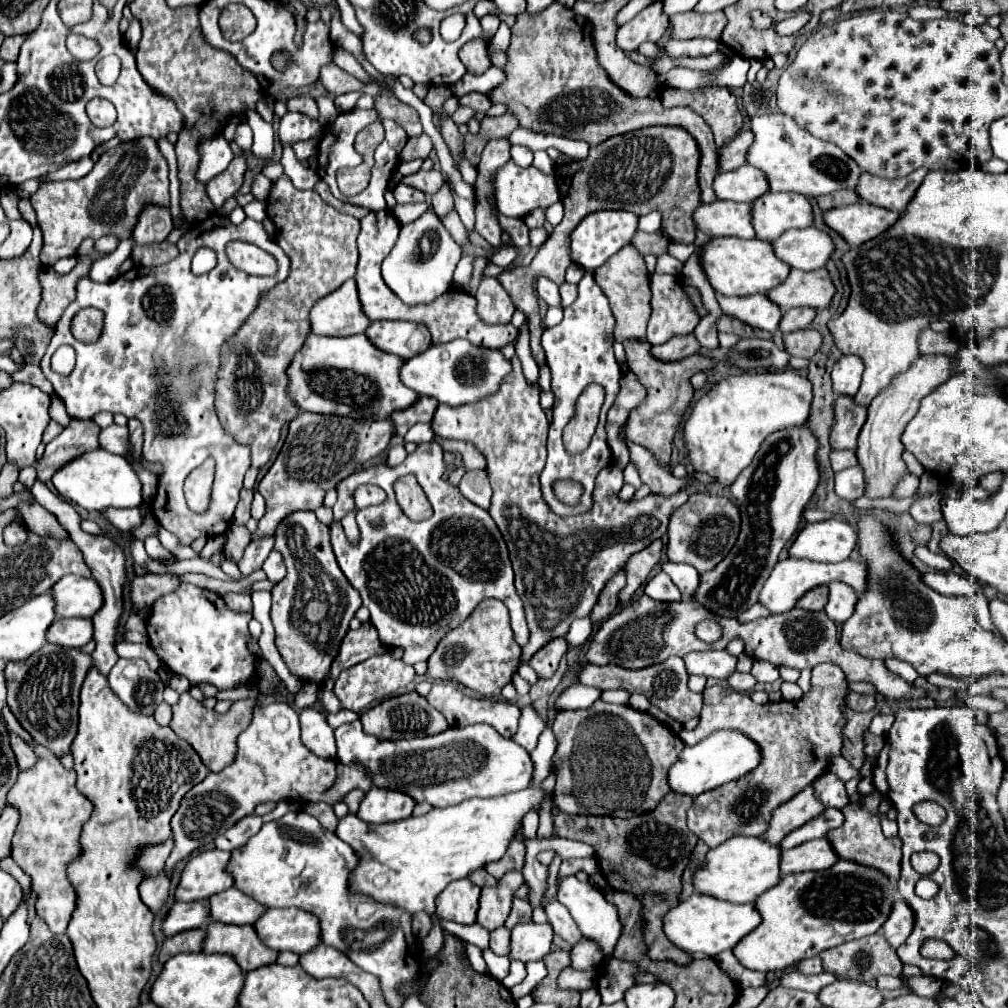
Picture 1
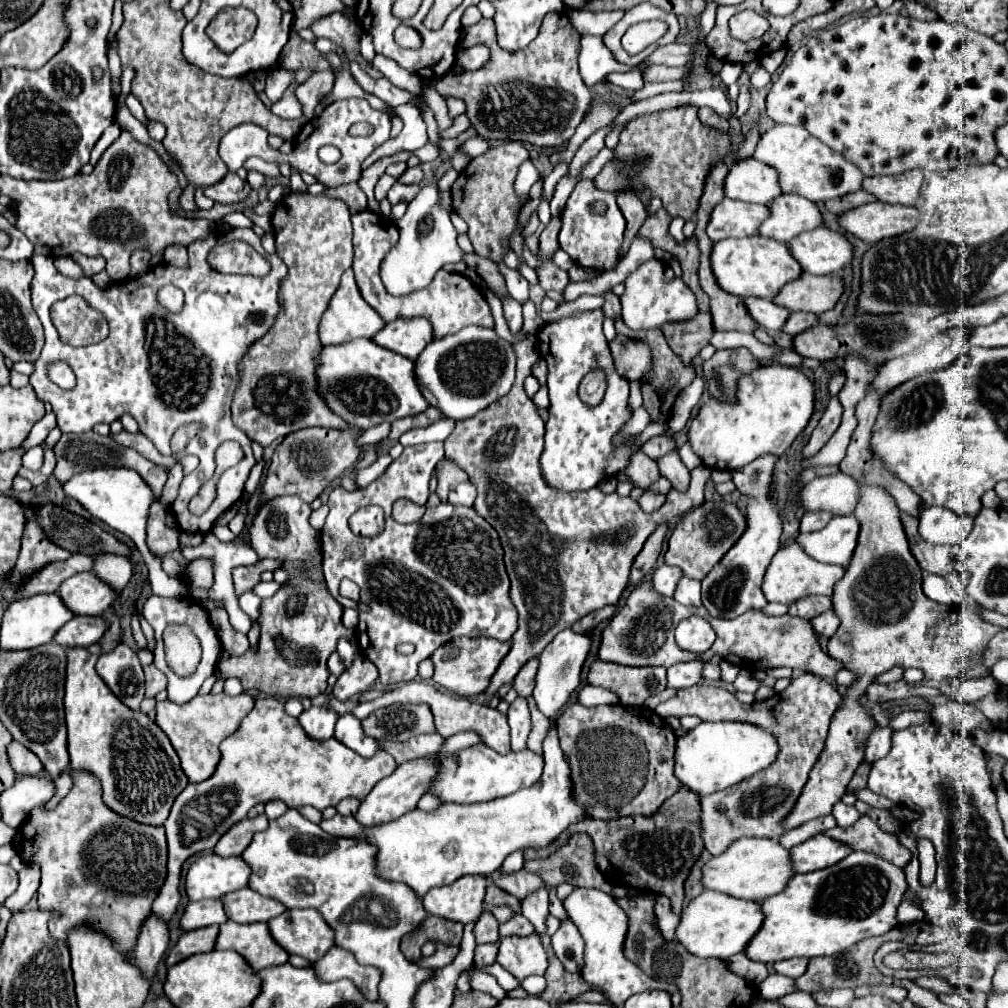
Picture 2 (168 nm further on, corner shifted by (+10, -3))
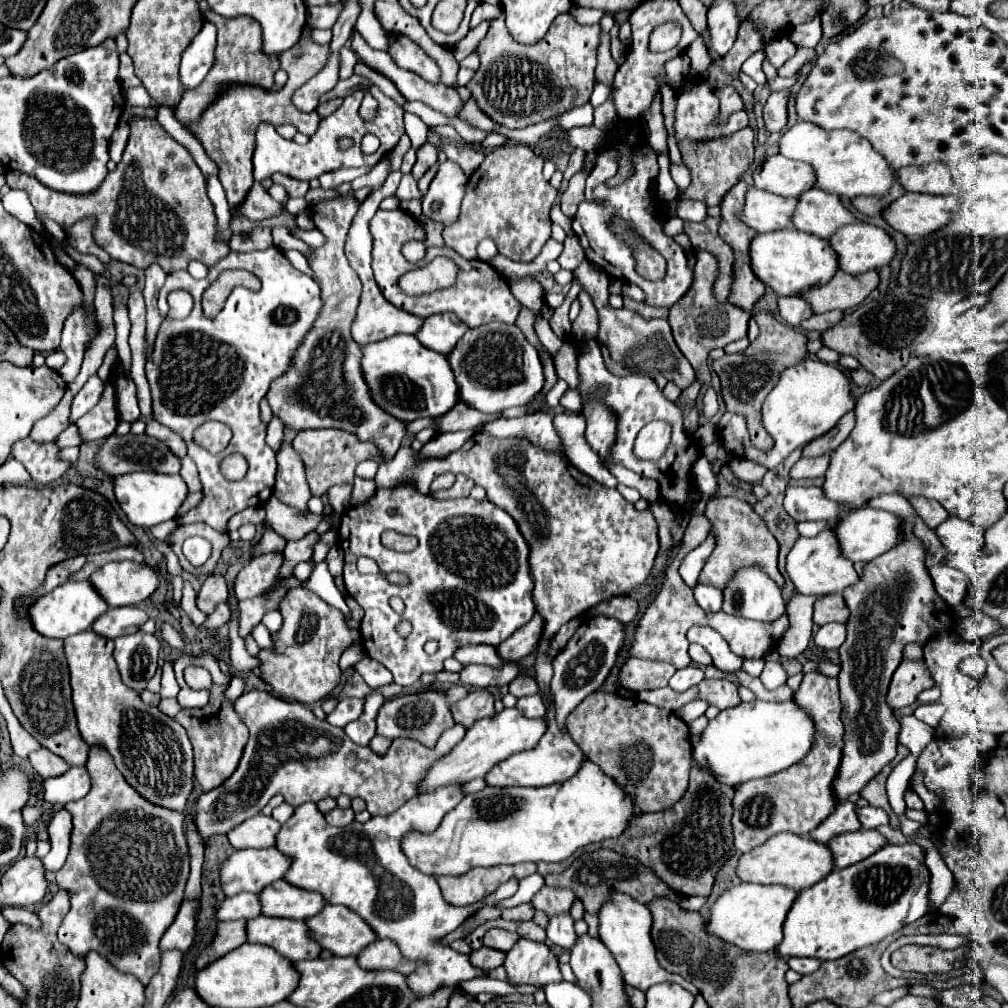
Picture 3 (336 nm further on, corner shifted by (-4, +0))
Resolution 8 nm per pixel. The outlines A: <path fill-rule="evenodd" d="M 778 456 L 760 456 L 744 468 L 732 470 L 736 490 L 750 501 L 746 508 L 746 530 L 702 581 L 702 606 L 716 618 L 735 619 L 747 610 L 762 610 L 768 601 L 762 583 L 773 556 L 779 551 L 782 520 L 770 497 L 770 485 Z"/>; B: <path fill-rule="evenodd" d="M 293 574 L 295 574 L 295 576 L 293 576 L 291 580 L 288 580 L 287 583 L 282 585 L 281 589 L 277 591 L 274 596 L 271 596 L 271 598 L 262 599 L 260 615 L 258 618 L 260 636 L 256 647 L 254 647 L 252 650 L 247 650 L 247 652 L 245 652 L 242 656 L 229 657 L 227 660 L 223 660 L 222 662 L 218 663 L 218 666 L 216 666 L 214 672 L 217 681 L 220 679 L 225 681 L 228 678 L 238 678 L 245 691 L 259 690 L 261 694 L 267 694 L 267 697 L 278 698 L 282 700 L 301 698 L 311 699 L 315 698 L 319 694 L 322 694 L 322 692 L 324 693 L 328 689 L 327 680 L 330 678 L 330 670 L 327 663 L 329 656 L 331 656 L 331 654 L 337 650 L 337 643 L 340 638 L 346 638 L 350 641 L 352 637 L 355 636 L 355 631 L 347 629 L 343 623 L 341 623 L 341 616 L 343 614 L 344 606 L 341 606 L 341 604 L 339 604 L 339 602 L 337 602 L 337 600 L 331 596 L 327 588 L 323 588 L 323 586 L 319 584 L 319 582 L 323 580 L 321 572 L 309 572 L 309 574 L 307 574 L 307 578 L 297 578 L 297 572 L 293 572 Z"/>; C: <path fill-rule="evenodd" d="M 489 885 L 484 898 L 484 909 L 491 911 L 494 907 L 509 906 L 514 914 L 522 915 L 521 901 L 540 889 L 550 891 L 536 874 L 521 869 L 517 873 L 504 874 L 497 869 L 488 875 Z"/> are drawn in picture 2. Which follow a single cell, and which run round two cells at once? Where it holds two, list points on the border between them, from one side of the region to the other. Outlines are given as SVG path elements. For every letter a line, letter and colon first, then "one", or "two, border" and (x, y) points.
A: one
B: one
C: two, border (489, 883), (495, 883), (519, 900)

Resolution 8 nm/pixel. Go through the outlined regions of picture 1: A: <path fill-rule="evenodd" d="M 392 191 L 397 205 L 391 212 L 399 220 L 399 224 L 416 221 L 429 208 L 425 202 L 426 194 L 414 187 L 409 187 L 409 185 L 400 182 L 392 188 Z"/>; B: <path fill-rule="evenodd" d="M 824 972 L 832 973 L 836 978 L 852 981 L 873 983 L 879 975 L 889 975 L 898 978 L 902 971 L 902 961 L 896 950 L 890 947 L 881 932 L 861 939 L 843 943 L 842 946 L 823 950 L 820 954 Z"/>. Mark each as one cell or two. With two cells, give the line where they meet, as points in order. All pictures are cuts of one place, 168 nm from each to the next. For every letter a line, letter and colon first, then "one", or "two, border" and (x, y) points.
A: two, border (424, 202), (410, 202), (397, 204)
B: one

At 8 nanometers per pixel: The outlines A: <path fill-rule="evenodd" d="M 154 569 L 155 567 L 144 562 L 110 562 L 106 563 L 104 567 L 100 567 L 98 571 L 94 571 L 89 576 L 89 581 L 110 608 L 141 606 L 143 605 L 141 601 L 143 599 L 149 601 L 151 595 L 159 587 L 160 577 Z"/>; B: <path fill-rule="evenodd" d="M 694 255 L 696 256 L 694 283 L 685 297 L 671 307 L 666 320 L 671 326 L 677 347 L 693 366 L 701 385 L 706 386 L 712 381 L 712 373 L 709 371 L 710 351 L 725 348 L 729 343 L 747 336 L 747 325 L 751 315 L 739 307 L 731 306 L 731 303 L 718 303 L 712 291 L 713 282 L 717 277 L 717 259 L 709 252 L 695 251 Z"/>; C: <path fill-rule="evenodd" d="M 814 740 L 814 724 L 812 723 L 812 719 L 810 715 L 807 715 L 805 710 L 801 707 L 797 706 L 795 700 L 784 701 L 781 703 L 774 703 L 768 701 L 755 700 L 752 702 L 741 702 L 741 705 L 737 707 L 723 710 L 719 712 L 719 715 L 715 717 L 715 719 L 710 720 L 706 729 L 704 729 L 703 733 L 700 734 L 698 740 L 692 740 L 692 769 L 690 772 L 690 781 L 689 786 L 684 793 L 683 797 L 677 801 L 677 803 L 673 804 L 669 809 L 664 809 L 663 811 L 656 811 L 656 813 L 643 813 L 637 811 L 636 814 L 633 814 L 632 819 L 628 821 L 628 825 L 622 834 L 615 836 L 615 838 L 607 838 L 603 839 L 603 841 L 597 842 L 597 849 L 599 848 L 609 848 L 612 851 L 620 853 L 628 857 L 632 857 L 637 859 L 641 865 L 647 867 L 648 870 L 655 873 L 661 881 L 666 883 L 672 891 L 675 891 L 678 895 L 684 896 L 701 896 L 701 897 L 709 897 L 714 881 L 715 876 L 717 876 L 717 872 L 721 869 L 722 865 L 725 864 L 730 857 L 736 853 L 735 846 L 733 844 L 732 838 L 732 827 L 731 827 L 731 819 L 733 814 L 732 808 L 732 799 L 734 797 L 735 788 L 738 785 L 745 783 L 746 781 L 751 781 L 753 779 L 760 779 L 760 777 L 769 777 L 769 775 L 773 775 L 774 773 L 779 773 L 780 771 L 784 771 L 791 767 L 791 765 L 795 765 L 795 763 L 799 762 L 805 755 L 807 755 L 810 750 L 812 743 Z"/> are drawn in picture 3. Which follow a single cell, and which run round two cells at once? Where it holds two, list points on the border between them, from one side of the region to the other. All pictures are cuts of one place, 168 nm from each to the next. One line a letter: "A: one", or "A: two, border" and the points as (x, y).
A: one
B: one
C: two, border (693, 760), (720, 782), (734, 788)

